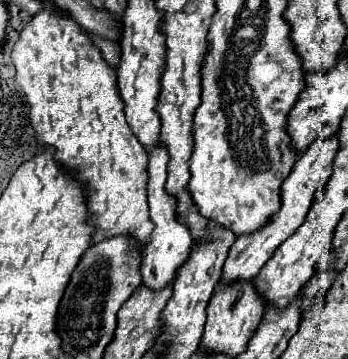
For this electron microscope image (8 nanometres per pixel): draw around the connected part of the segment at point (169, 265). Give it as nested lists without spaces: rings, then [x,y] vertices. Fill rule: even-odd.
[[[164,145],[152,149],[152,153],[148,153],[148,205],[150,205],[150,219],[154,223],[154,231],[152,231],[152,239],[150,245],[144,251],[142,257],[142,285],[152,289],[152,291],[160,291],[164,287],[168,287],[178,269],[188,261],[190,249],[192,249],[192,235],[188,233],[188,227],[182,225],[180,221],[176,221],[176,199],[172,195],[166,193],[164,183],[166,183],[166,163],[168,163],[168,151]]]

